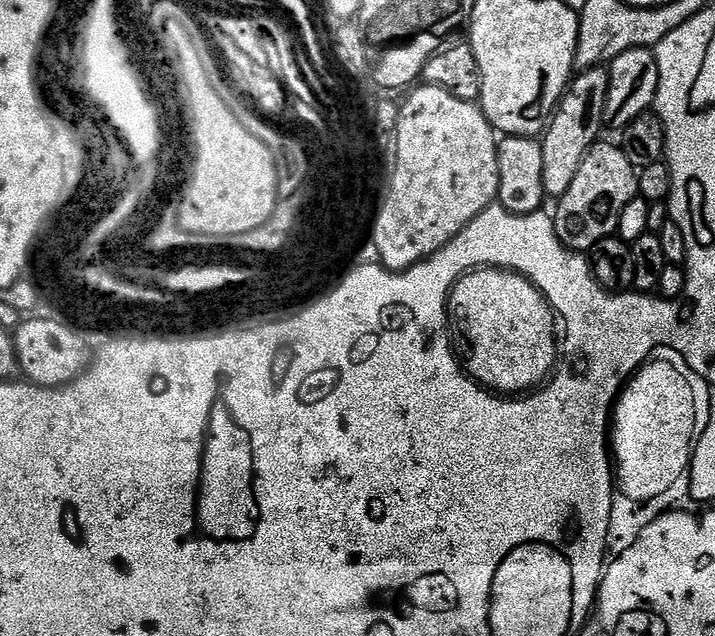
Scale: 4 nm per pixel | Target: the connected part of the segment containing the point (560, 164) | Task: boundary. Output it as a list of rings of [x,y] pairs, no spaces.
[[[608,68],[583,69],[569,83],[563,100],[556,106],[548,127],[542,133],[542,180],[544,194],[548,198],[558,198],[570,190],[570,182],[574,182],[574,174],[578,174],[578,166],[582,166],[582,158],[601,139],[600,127],[605,127],[604,111],[608,97]]]

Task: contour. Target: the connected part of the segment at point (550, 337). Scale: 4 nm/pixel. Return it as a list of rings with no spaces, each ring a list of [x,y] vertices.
[[[487,266],[467,272],[452,288],[450,308],[468,315],[466,371],[477,385],[497,394],[528,394],[553,375],[558,364],[558,317],[527,276]]]

